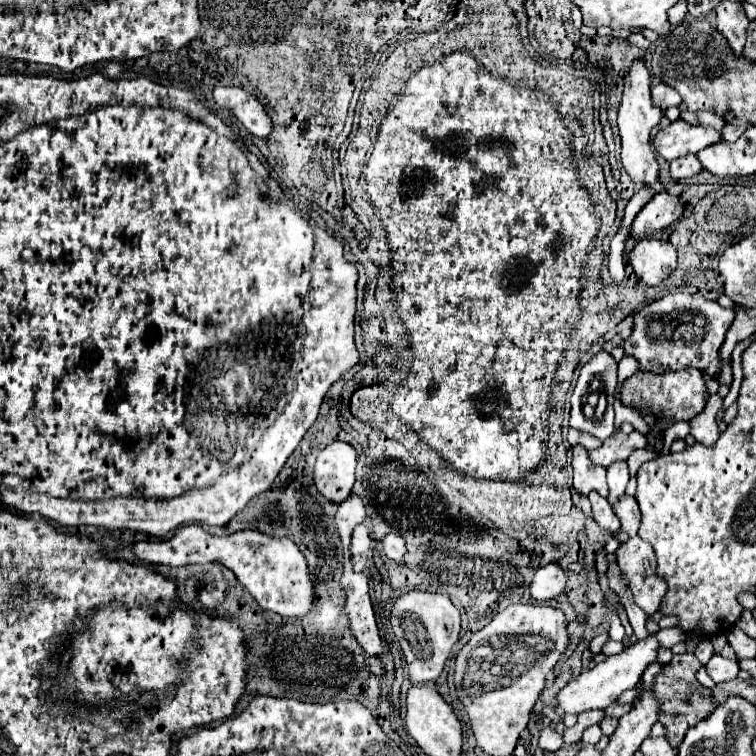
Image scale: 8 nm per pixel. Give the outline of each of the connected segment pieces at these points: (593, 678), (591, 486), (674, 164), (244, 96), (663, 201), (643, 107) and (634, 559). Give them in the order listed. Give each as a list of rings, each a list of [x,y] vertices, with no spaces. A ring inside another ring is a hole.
[[[649,637],[645,641],[635,641],[633,645],[625,647],[623,653],[607,657],[607,661],[597,663],[597,667],[583,671],[577,679],[569,681],[557,693],[557,709],[563,715],[579,715],[579,713],[585,713],[585,711],[609,707],[623,691],[633,689],[637,685],[645,667],[657,659],[657,649],[659,649],[659,643],[657,643],[655,637]]]
[[[575,445],[573,449],[573,487],[579,491],[579,495],[587,495],[591,491],[597,491],[601,497],[607,495],[607,481],[605,481],[605,467],[595,465],[589,457],[589,451],[581,445]]]
[[[685,155],[685,157],[679,157],[679,159],[671,161],[671,177],[675,181],[689,179],[689,177],[697,175],[699,171],[701,171],[701,163],[697,161],[695,155]]]
[[[213,87],[213,99],[223,109],[231,111],[249,133],[257,137],[269,135],[271,119],[251,93],[243,91],[241,87]]]
[[[661,191],[637,213],[631,225],[631,235],[635,239],[651,237],[671,227],[681,215],[683,215],[683,203],[679,201],[679,197],[669,195],[667,191]]]
[[[635,59],[629,69],[621,107],[619,107],[619,135],[621,135],[621,163],[637,187],[643,187],[643,185],[653,187],[659,181],[659,163],[649,145],[649,135],[651,135],[651,129],[657,127],[657,123],[661,121],[663,111],[659,107],[655,109],[655,105],[651,103],[649,83],[651,81],[649,81],[649,71],[645,67],[645,61]]]
[[[641,537],[627,539],[617,549],[617,565],[623,573],[623,581],[633,595],[633,603],[639,605],[647,617],[653,617],[659,609],[667,585],[657,577],[655,551]]]

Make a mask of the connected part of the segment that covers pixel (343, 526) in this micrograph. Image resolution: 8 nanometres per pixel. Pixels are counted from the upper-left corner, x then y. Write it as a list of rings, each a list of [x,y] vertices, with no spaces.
[[[349,495],[343,503],[339,503],[339,509],[335,515],[335,525],[337,525],[339,537],[341,537],[345,555],[351,555],[349,553],[349,539],[351,539],[355,525],[359,525],[363,519],[365,519],[365,505],[363,505],[361,497]]]

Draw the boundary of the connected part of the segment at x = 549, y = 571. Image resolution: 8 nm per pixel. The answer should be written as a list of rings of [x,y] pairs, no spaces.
[[[549,563],[545,567],[539,567],[533,575],[533,581],[529,585],[531,597],[537,601],[547,601],[557,597],[565,589],[565,573],[557,563]]]

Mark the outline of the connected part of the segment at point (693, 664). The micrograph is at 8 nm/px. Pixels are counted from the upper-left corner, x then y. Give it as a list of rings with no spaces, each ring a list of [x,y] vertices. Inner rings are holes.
[[[683,653],[683,655],[673,655],[673,661],[663,665],[661,673],[653,681],[653,693],[655,699],[661,703],[667,703],[671,699],[671,709],[669,709],[669,729],[667,729],[667,739],[673,749],[677,749],[683,743],[683,737],[689,727],[697,725],[701,719],[705,719],[715,707],[711,703],[711,691],[703,687],[695,673],[701,667],[699,659],[693,653]]]

